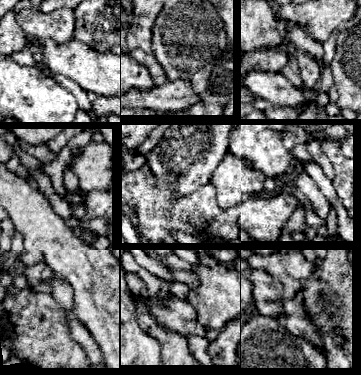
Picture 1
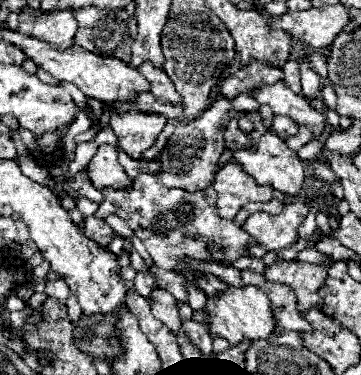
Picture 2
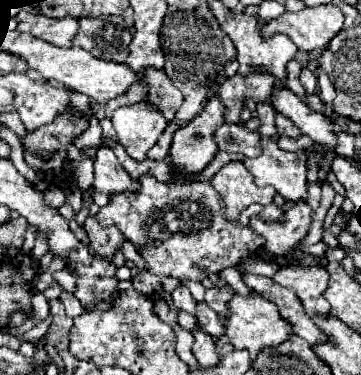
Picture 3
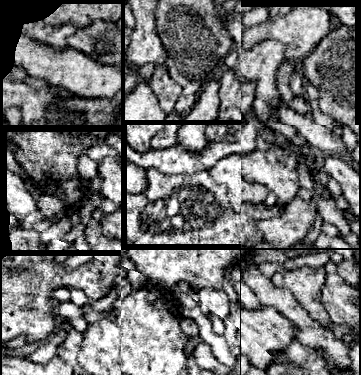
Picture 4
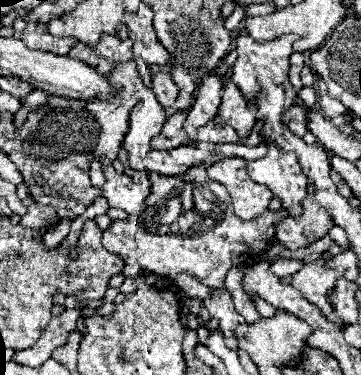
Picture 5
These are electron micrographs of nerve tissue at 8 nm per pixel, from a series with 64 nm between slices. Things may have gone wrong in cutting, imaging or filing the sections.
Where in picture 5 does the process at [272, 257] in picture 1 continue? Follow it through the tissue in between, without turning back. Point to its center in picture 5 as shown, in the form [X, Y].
[316, 280]

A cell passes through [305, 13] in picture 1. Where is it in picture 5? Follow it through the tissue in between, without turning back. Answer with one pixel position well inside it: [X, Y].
[313, 20]

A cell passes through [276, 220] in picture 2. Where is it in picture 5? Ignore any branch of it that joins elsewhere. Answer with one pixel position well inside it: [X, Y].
[316, 222]

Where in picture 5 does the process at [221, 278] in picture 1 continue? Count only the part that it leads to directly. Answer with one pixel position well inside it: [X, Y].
[272, 342]

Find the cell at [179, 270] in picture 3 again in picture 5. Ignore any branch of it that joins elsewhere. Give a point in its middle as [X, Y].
[187, 225]

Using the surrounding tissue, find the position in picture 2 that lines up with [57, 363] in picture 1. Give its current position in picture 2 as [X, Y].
[59, 370]

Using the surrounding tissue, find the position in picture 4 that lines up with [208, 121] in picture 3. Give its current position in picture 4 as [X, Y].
[207, 113]

